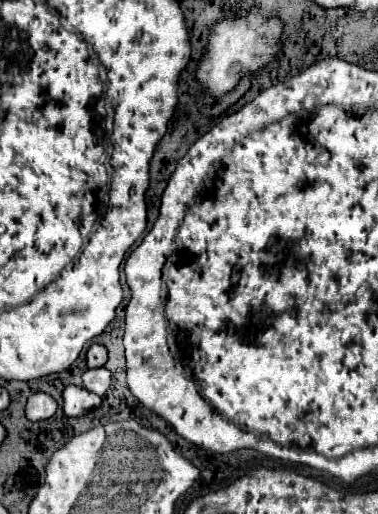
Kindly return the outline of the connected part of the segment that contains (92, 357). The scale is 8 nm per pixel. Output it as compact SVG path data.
M92 345L90 349L88 349L88 353L86 353L86 363L88 363L88 367L92 369L92 367L102 367L102 365L106 365L106 361L108 361L108 353L106 353L106 347L104 345Z

